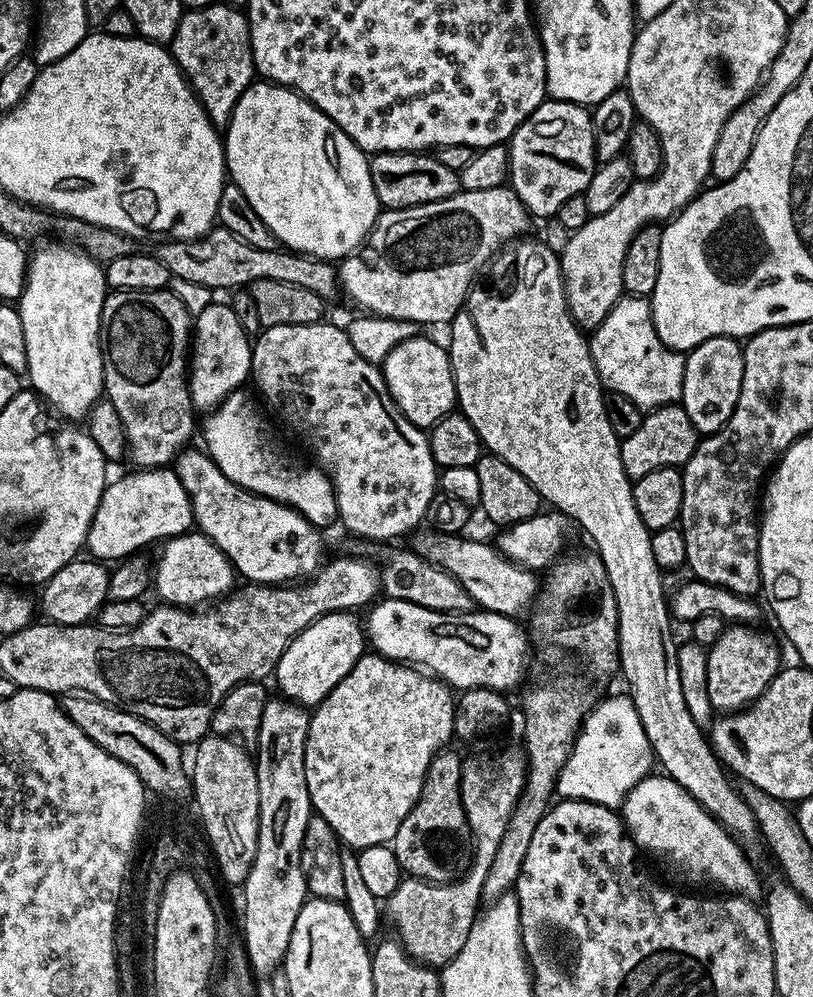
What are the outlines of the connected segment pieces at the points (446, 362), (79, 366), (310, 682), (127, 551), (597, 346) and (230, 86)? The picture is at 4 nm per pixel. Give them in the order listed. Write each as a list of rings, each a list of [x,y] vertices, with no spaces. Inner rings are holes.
[[[423,334],[411,336],[406,342],[398,342],[382,365],[384,381],[394,402],[414,422],[414,426],[431,429],[441,418],[457,407],[456,379],[452,373],[452,358],[442,343],[435,344]]]
[[[56,242],[60,244],[52,244],[49,248],[40,248],[35,253],[31,253],[28,261],[28,279],[24,282],[24,293],[20,295],[18,307],[20,309],[20,317],[22,318],[22,331],[26,334],[26,358],[28,359],[28,370],[26,380],[28,380],[33,389],[45,401],[49,400],[58,411],[64,416],[69,416],[69,421],[80,422],[88,415],[88,411],[96,405],[96,401],[101,399],[104,390],[104,350],[100,343],[100,319],[102,318],[102,306],[104,305],[104,297],[108,295],[110,289],[106,281],[104,281],[104,268],[101,261],[96,260],[87,252],[77,248],[68,242]]]
[[[351,611],[327,612],[319,616],[306,630],[302,630],[286,646],[282,658],[278,658],[278,666],[274,673],[274,681],[281,688],[283,695],[293,704],[315,706],[321,704],[350,674],[350,670],[360,661],[366,652],[366,628],[363,623],[355,620]]]
[[[171,467],[132,470],[129,476],[120,476],[116,481],[114,480],[105,487],[102,498],[98,502],[98,510],[90,522],[86,545],[89,557],[100,562],[109,562],[108,560],[120,562],[139,553],[136,552],[139,548],[144,548],[147,544],[154,543],[155,540],[164,542],[171,537],[185,535],[193,527],[192,503],[182,482],[176,477],[175,471]]]
[[[621,295],[620,300],[610,310],[610,314],[606,314],[606,318],[594,332],[593,336],[600,336],[588,340],[588,349],[592,352],[592,361],[600,383],[608,392],[626,394],[626,398],[630,398],[630,402],[634,402],[642,410],[665,408],[667,404],[675,404],[681,399],[685,353],[667,348],[662,338],[658,338],[658,330],[654,330],[652,321],[652,306],[645,297]]]
[[[220,2],[185,11],[184,17],[178,22],[170,51],[212,123],[217,126],[228,125],[238,98],[242,98],[257,75],[256,64],[252,61],[252,39],[247,15],[241,9],[239,12]]]

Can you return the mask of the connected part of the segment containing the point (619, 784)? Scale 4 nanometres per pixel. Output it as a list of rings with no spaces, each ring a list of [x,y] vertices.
[[[630,698],[608,699],[601,699],[584,717],[576,745],[556,779],[556,792],[565,800],[589,800],[616,810],[623,805],[629,790],[653,771],[654,757],[634,702]]]

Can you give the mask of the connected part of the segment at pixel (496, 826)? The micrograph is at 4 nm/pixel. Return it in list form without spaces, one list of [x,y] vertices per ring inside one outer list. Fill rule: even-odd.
[[[519,747],[484,748],[473,756],[465,755],[460,769],[460,797],[468,819],[469,833],[474,834],[474,859],[470,867],[451,884],[401,879],[394,894],[386,900],[386,916],[392,919],[395,939],[413,960],[433,970],[443,969],[456,957],[458,950],[466,946],[466,938],[482,908],[480,891],[488,868],[498,850],[498,842],[502,842],[502,834],[506,834],[506,826],[528,779],[528,761]]]

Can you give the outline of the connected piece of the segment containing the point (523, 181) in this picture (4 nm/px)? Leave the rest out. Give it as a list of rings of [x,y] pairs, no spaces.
[[[545,99],[521,122],[506,147],[510,187],[533,217],[555,217],[566,198],[574,198],[588,189],[590,178],[598,167],[591,111],[583,104],[571,104],[565,100]]]

